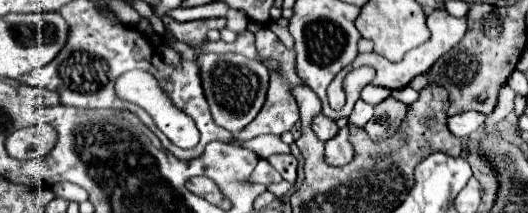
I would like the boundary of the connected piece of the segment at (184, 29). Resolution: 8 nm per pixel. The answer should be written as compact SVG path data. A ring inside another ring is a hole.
M164 16L162 18L166 30L180 42L188 44L188 46L200 46L202 42L206 42L206 32L210 28L218 28L222 30L226 26L226 18L212 18L212 20L194 20L194 22L174 22L174 18Z

